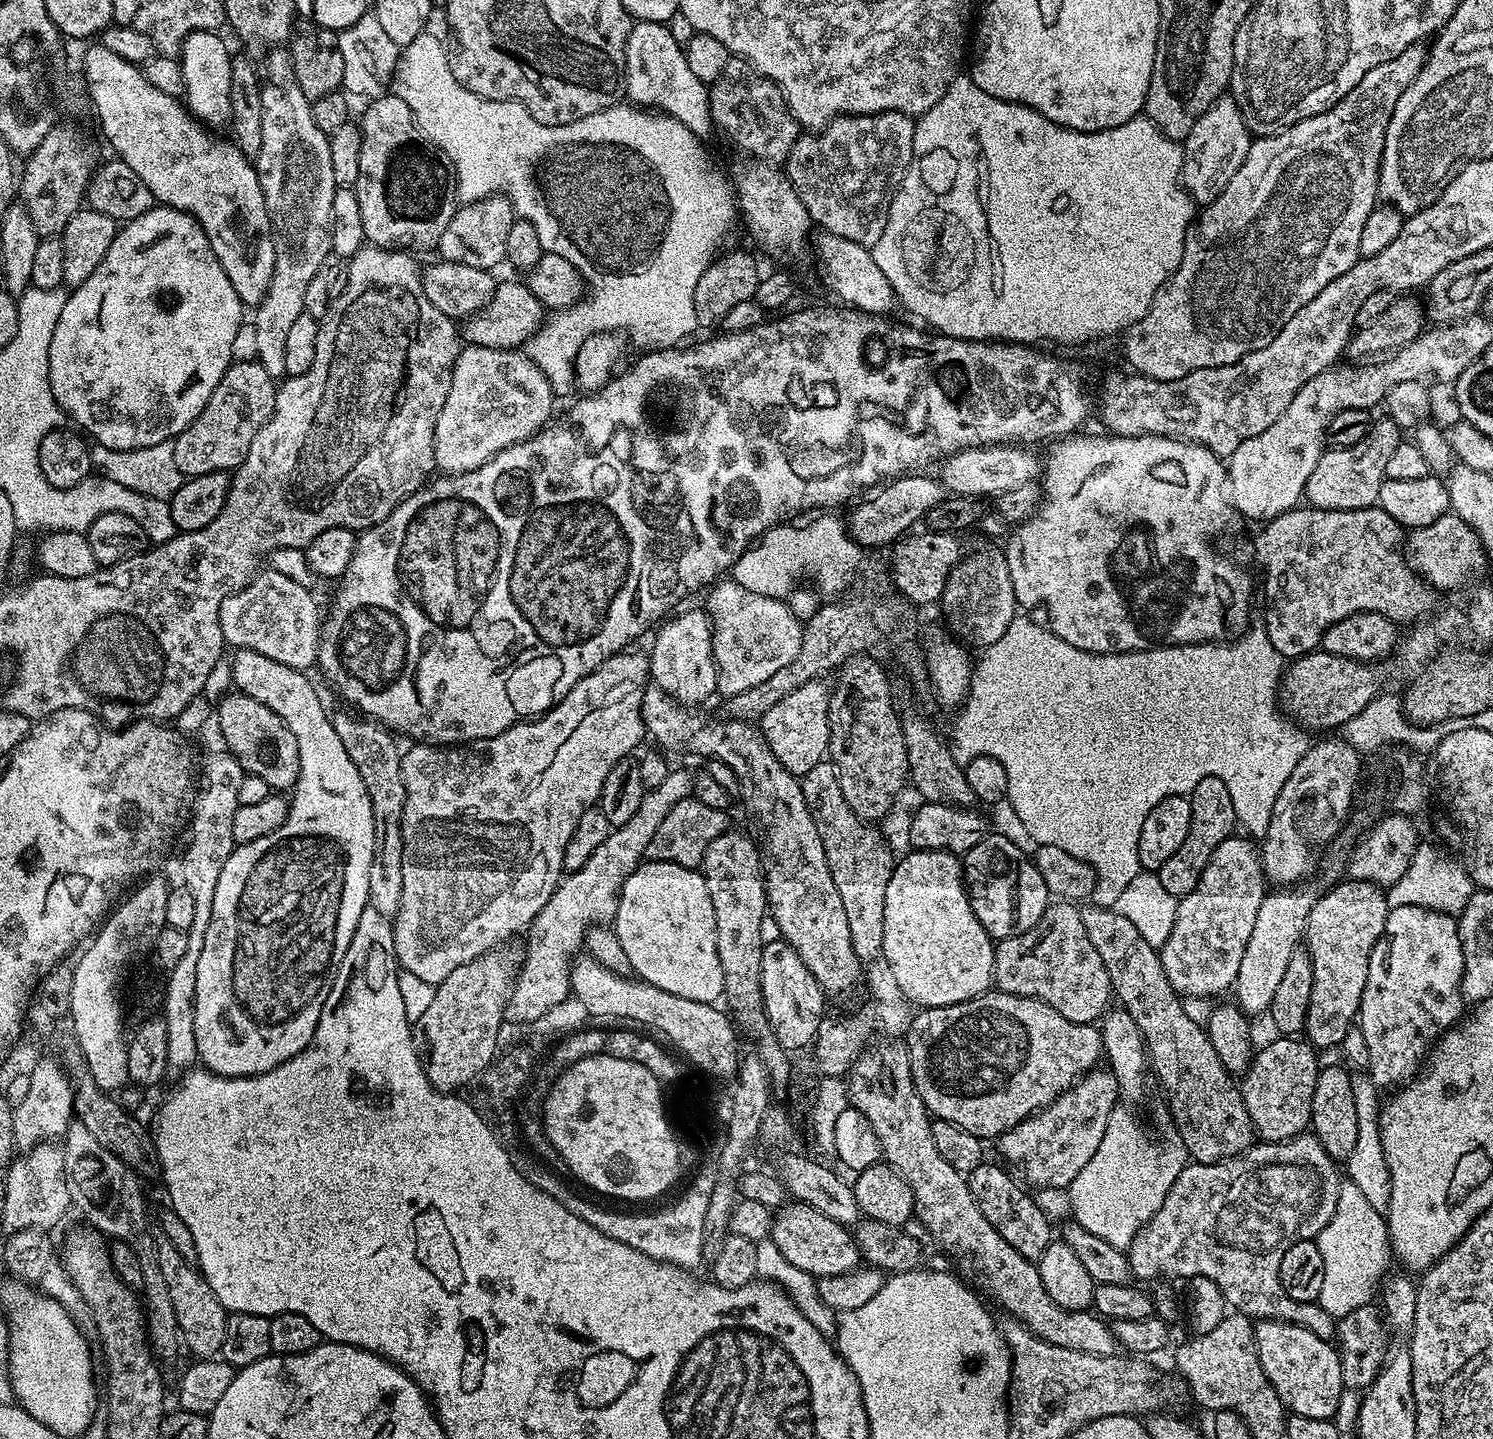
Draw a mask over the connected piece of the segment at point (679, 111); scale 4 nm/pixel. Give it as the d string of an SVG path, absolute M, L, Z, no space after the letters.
M649 20L633 23L626 42L624 59L624 88L633 105L644 110L659 110L673 116L690 131L697 134L713 131L712 111L708 101L709 85L701 82L684 57L684 48L674 42L674 34L667 23L655 24Z

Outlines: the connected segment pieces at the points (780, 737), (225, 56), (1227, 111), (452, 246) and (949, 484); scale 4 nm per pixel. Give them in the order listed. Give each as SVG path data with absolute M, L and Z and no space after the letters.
M817 678L799 686L798 690L786 695L780 702L775 702L770 710L758 721L760 735L770 746L772 753L797 778L805 776L814 766L818 766L829 755L828 739L830 722L828 721L829 685Z
M215 31L191 32L183 42L178 56L180 78L182 81L183 103L187 111L197 121L208 124L220 124L229 119L230 106L230 70L233 53L228 52L228 44Z
M1230 94L1219 96L1210 106L1210 110L1206 110L1206 114L1202 114L1198 122L1194 122L1194 130L1190 130L1190 134L1182 142L1184 161L1180 167L1180 183L1197 205L1214 202L1214 198L1218 198L1218 194L1226 190L1230 178L1238 174L1238 166L1246 162L1246 154L1253 139L1242 118L1238 102Z
M493 194L475 200L472 204L461 203L456 209L454 218L450 218L450 226L442 230L442 238L438 245L439 259L489 270L495 269L495 264L503 265L507 254L507 234L513 221L512 204L507 195Z
M989 446L986 448L967 448L953 452L939 465L938 480L949 493L957 496L993 497L1001 492L1018 490L1032 484L1038 476L1038 464L1024 446Z

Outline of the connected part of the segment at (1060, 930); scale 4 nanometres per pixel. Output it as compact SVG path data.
M1049 903L1034 927L999 941L995 949L992 979L999 991L1040 1000L1058 1010L1062 1018L1079 1024L1096 1024L1109 1011L1108 999L1114 996L1110 974L1106 974L1098 950L1090 943L1075 903Z

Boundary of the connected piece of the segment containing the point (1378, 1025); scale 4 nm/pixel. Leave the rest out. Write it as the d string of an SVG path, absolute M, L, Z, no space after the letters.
M1418 905L1398 906L1389 911L1382 938L1378 938L1370 954L1370 974L1366 978L1366 990L1362 990L1358 1017L1358 1027L1369 1051L1370 1075L1377 1089L1409 1081L1417 1073L1420 1055L1422 1060L1437 1037L1461 1019L1460 979L1463 973L1460 926L1455 915Z

